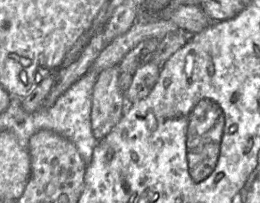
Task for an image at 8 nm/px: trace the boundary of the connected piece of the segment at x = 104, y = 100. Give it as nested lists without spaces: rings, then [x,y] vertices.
[[[117,66],[98,73],[92,92],[91,127],[95,138],[100,141],[121,120],[127,102],[119,88],[120,71]]]

